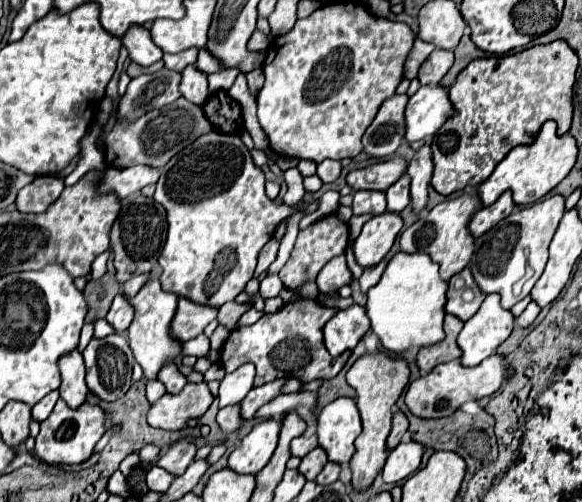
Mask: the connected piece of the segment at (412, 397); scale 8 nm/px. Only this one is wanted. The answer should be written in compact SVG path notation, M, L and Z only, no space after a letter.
M492 354L490 358L480 362L480 366L474 366L474 368L460 366L460 360L438 364L432 372L408 384L408 390L404 396L406 406L414 416L420 416L420 418L444 418L448 414L454 414L460 404L490 396L502 386L502 382L510 376L510 370L504 370L502 362L504 362L502 356Z

